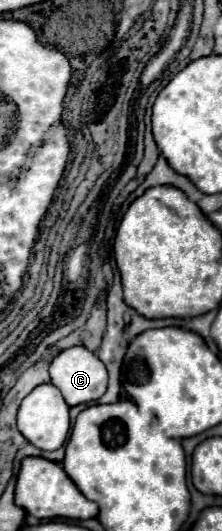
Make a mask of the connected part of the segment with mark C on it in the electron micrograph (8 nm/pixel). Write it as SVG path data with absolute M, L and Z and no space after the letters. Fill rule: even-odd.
M84 346L62 350L50 364L50 378L68 406L94 402L108 386L104 362Z

